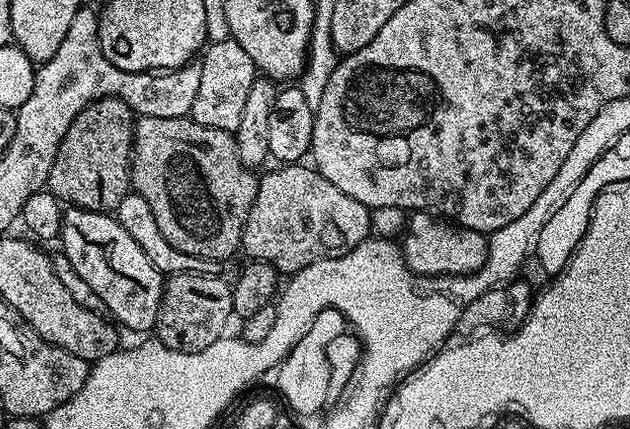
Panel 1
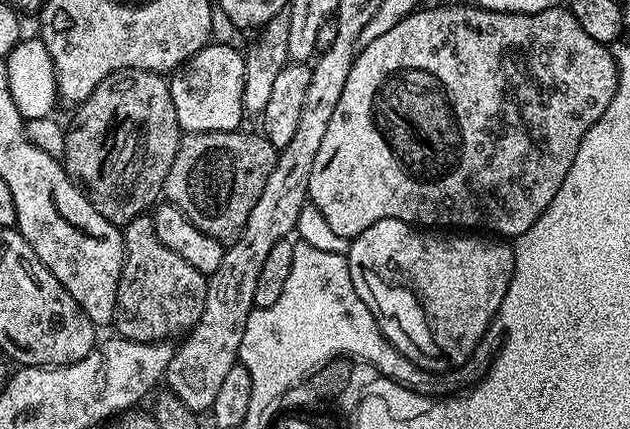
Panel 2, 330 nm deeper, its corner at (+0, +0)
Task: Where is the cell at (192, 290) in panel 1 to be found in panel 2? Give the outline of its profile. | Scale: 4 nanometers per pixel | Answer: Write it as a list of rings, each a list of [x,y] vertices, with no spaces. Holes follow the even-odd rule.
[[[151,215],[134,217],[123,225],[122,231],[124,265],[116,291],[114,328],[120,331],[117,333],[126,340],[159,344],[171,341],[171,336],[180,338],[191,332],[204,313],[208,277],[158,242]]]

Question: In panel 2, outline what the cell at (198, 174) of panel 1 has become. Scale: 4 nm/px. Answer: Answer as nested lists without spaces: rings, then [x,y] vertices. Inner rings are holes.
[[[244,131],[181,135],[164,183],[167,203],[178,206],[202,234],[210,234],[210,238],[218,238],[226,246],[242,234],[254,202],[262,198],[262,186],[266,186],[266,178],[270,178],[278,155],[278,150],[264,135]]]

